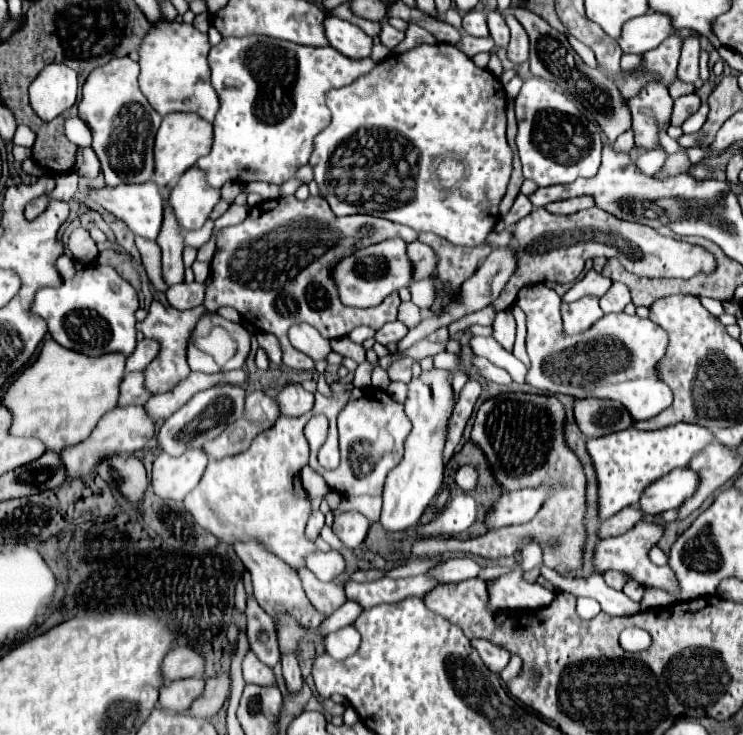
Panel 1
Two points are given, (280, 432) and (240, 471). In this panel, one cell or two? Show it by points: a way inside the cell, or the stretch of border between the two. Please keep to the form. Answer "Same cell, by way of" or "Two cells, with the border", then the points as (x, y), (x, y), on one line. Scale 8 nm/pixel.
Same cell, by way of (262, 453)

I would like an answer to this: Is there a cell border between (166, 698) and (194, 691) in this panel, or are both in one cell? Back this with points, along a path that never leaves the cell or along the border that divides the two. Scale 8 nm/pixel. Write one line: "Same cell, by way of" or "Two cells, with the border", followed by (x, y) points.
Same cell, by way of (180, 687)

